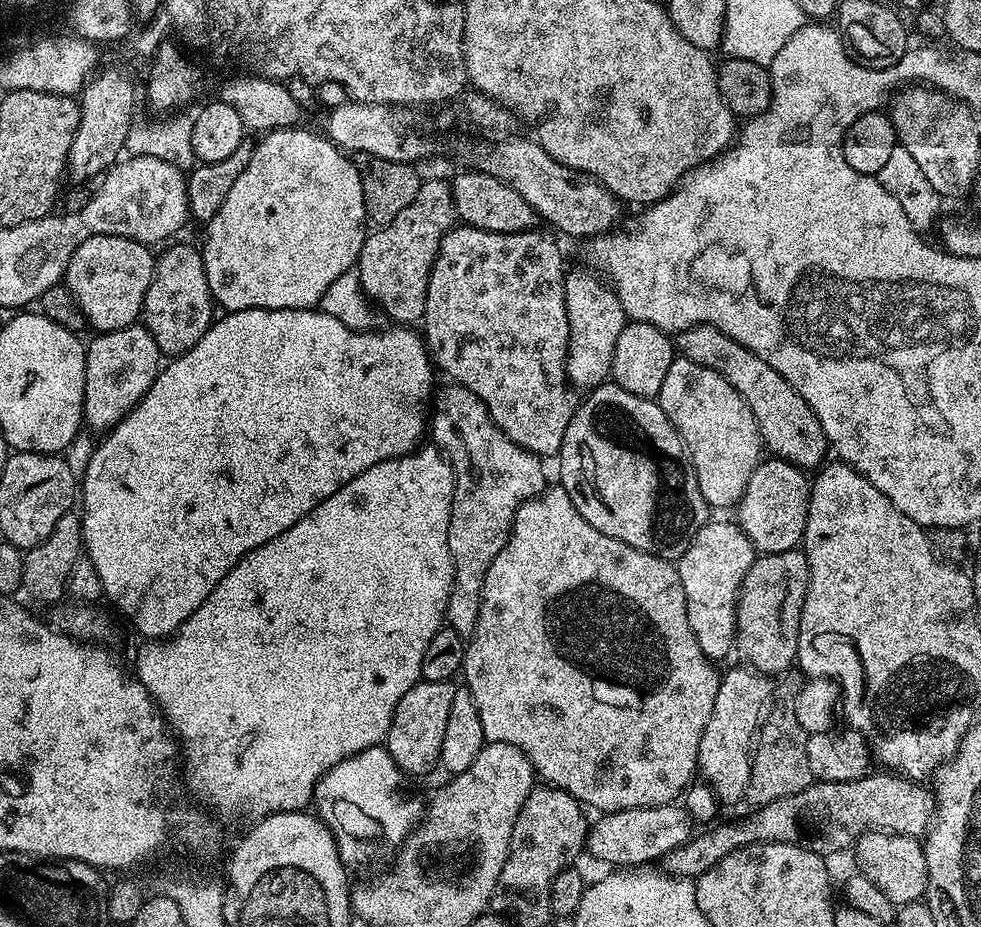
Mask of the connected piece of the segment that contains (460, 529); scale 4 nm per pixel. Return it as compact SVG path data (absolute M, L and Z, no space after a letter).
M448 382L445 385L441 392L439 389L435 393L430 404L430 440L432 436L431 443L447 456L456 475L456 489L448 527L450 554L456 569L452 575L452 589L448 595L446 624L460 636L468 638L478 626L486 570L490 570L490 562L498 558L498 550L506 546L508 536L512 532L512 524L516 520L516 511L527 500L539 496L546 487L546 481L544 481L544 468L540 465L543 464L541 457L510 442L510 438L506 438L506 434L502 434L500 427L490 418L478 394L466 390L466 386L461 384Z

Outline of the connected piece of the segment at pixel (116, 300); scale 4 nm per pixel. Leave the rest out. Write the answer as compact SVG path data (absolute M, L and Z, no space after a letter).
M102 234L86 238L78 250L68 259L63 283L78 302L82 314L97 333L122 330L137 323L144 310L146 290L150 290L152 275L156 269L156 256L147 244Z

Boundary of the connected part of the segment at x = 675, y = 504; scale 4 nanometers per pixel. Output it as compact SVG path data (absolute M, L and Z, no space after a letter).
M605 382L585 396L588 397L579 401L574 418L570 418L570 426L566 426L558 453L559 487L570 494L570 502L578 506L578 514L582 514L594 530L602 530L602 534L610 538L618 538L663 560L679 561L694 534L710 520L708 503L702 498L702 490L698 490L696 471L682 438L655 399L630 394L630 390L622 390L615 382Z

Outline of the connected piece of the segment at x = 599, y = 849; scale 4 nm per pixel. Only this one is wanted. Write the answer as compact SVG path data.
M676 802L653 808L627 808L621 812L601 815L599 819L588 830L587 855L592 855L604 864L612 864L608 866L619 866L624 870L655 865L663 861L670 850L682 846L694 836L693 819L687 809Z

